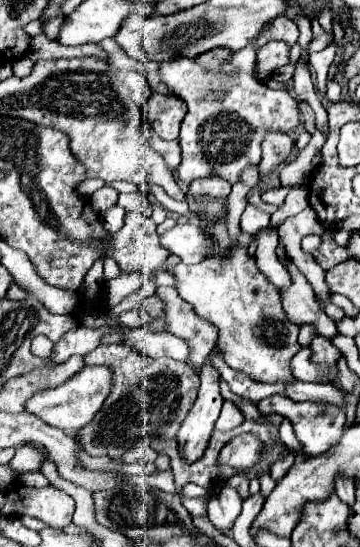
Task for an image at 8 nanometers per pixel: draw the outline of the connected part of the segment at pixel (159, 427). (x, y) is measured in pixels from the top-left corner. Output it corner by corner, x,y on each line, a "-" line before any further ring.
104,345
104,347
92,351
90,355
86,355
84,363
86,365
104,365
112,371
112,389
110,389
110,395
106,397
106,403
102,405
102,411
98,411
98,415
86,427
82,427
82,431
78,431
78,435
76,435
76,439
80,441
84,451
88,455
108,455
112,459
118,459
124,451
132,449
138,443
138,439
150,437
152,449
156,449
158,453
166,453
170,457
176,487
184,487
184,483
196,483
196,485
202,485
204,489
212,489
212,485
214,485
212,481
216,481
216,479
226,481
232,475
232,469
222,467
218,463
218,451
228,441
242,433
256,434
263,443
264,447
258,461
258,467
260,467
260,461
266,455
266,448
268,444
271,445
270,431
280,428
270,427
270,415
280,415
277,413
263,415
260,421
244,420
231,431
222,433
222,435
212,435
212,441
210,441
204,457
200,461
188,465
180,457
176,439
168,441
168,437
166,437
168,421
186,419
186,415
192,409
196,395
198,395
200,377
192,371
192,367
188,363
174,361
168,357
146,359
138,351
124,347
124,345

